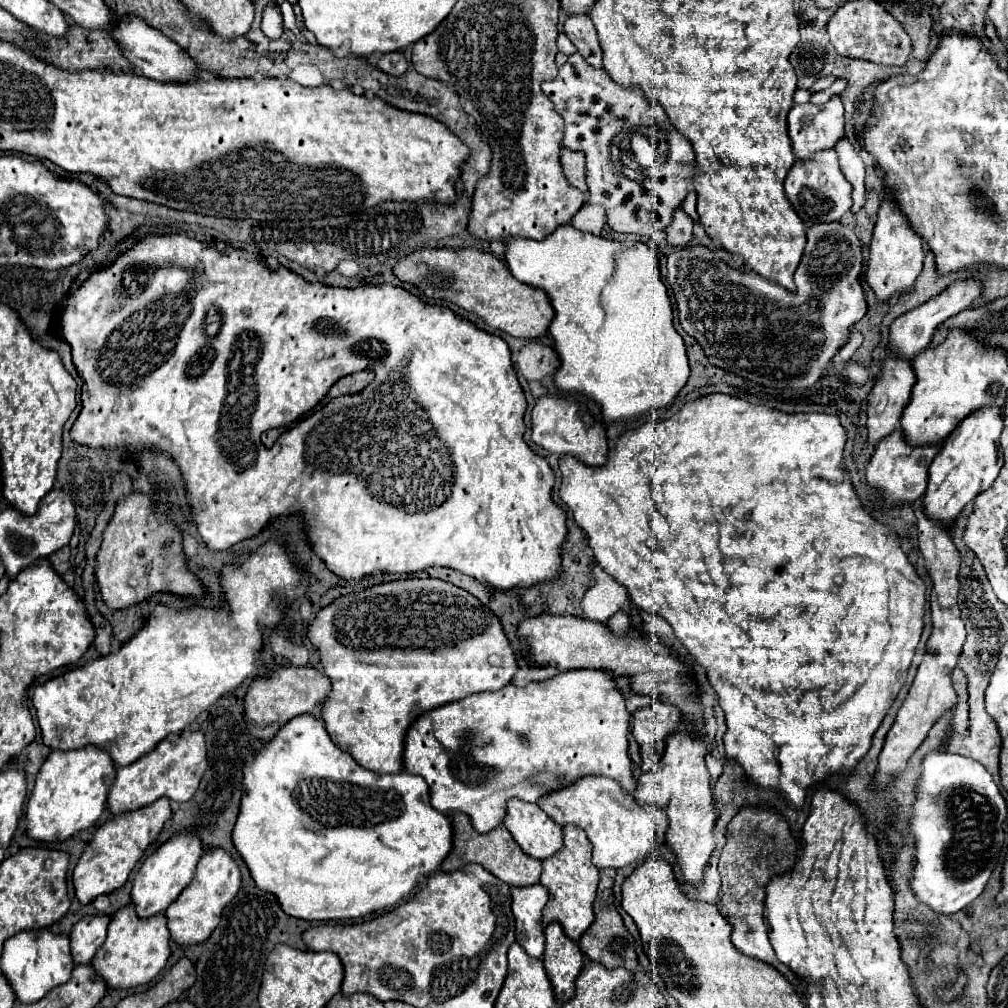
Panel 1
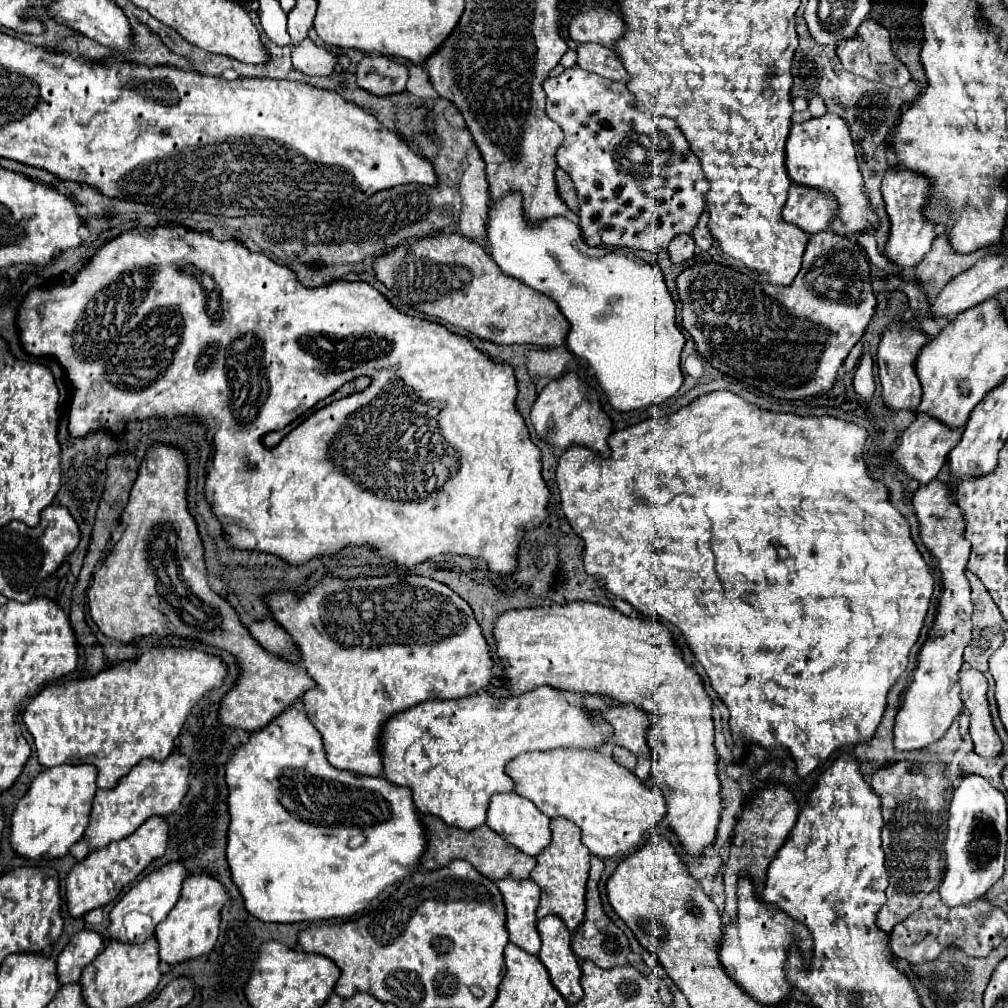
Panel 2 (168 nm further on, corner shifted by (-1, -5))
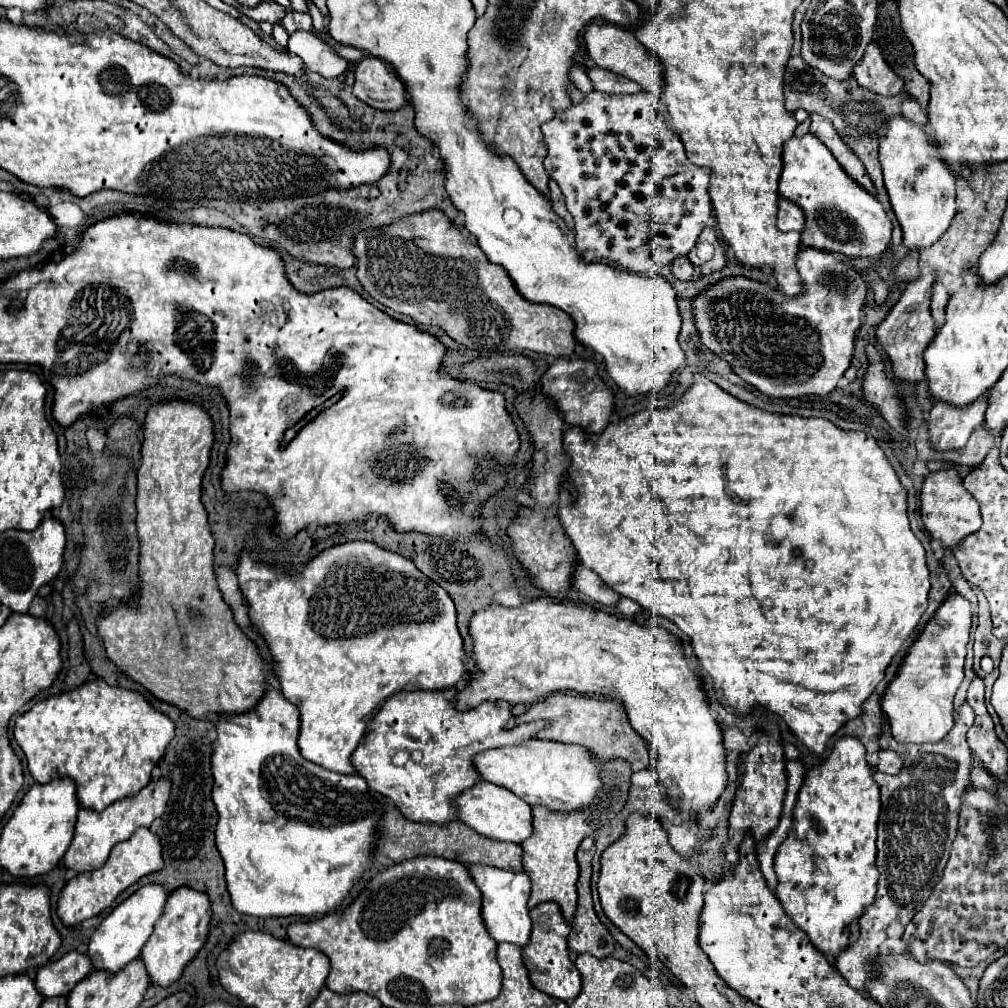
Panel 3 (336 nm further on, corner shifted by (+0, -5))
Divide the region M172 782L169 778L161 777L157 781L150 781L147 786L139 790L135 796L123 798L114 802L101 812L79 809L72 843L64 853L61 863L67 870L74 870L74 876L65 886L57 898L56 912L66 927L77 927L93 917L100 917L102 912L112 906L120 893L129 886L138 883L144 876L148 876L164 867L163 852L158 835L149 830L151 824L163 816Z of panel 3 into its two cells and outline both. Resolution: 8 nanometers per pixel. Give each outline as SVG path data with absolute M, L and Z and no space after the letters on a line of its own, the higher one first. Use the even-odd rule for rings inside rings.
M161 777L155 782L150 781L135 796L114 802L101 812L79 809L72 843L61 861L63 866L67 870L74 870L76 874L92 872L102 867L116 844L128 840L137 829L150 828L156 818L163 816L170 796L171 784L169 778Z
M149 828L137 829L128 840L116 844L110 851L108 859L98 870L83 872L74 876L65 886L57 898L56 912L66 927L77 927L93 917L100 917L102 912L112 906L120 893L129 886L138 883L144 876L148 876L164 867L163 852L158 835Z

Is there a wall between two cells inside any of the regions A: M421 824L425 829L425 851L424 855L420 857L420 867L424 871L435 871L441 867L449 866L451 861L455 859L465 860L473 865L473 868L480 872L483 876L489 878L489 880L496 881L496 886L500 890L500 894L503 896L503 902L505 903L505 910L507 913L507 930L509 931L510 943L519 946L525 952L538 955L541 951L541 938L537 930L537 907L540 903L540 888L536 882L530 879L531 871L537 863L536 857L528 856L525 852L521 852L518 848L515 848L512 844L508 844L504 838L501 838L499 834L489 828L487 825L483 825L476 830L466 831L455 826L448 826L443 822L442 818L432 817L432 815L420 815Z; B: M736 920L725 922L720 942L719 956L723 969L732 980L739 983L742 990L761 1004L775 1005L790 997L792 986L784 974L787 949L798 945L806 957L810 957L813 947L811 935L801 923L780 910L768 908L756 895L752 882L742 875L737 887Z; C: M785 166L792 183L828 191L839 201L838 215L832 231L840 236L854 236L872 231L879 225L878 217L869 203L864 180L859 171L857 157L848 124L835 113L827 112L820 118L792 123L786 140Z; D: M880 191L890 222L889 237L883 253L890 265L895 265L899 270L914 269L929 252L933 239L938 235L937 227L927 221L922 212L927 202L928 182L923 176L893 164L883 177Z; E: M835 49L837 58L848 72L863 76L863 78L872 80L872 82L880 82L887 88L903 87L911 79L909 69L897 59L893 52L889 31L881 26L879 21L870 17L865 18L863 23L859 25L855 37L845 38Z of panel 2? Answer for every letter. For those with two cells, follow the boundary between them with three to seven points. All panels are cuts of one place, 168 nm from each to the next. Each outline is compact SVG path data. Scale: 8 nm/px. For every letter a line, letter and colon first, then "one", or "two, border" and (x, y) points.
A: two, border (529, 879), (506, 877), (496, 881)
B: one
C: one
D: one
E: one

